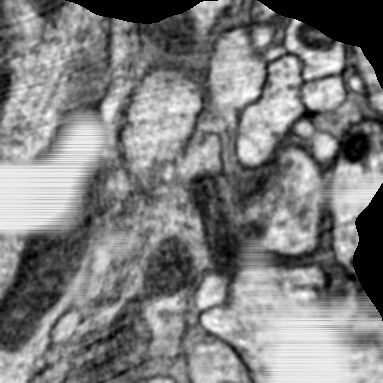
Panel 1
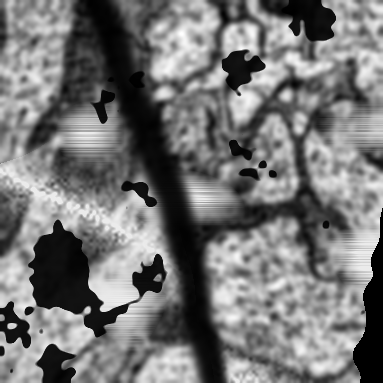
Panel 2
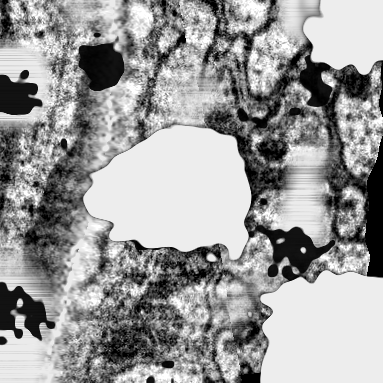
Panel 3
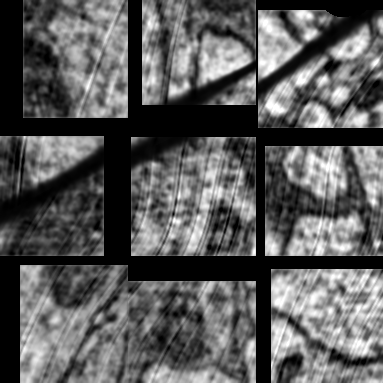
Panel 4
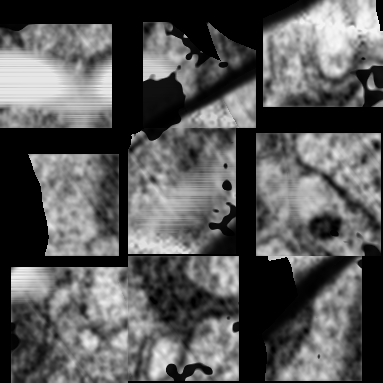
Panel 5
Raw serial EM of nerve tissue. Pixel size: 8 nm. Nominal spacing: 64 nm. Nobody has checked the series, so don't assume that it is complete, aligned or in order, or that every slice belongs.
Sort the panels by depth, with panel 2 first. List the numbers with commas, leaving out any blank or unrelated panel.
2, 3, 1, 4, 5

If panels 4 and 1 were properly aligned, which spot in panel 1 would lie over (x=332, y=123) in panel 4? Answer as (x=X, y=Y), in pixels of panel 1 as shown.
(x=322, y=178)

